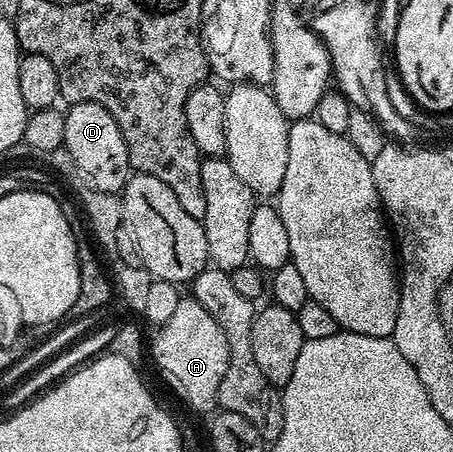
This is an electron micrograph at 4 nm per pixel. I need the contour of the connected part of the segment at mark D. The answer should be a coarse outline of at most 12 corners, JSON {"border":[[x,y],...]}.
{"border":[[98,103],[64,112],[64,154],[92,190],[116,195],[131,168],[115,117]]}

